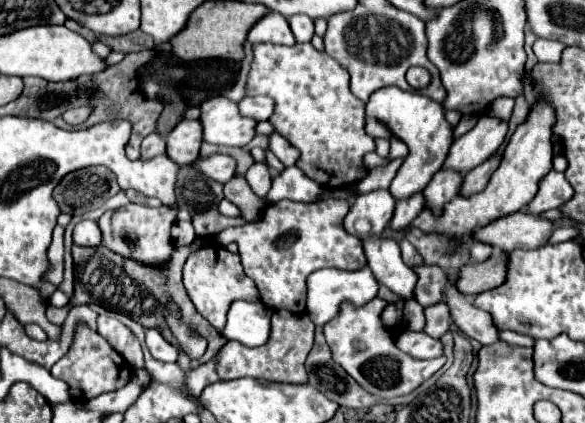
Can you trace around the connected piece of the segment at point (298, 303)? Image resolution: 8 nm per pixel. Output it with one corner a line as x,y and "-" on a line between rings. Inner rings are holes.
283,199
279,203
269,203
261,219
225,229
215,239
221,245
237,241
239,257
245,263
245,275
255,281
261,301
267,307
275,311
287,309
291,313
305,313
305,279
313,271
323,267
357,271
367,265
361,239
343,229
347,211
347,201
299,203

